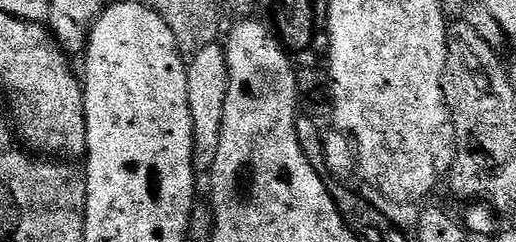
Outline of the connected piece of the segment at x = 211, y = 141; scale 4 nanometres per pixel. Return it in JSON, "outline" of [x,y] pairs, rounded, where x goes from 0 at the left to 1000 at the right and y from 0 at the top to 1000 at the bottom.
{"outline":[[[421,174],[403,182],[393,207],[372,219],[362,277],[362,405],[374,492],[374,690],[384,715],[403,719],[424,620],[424,554],[444,368],[444,293],[434,194]]]}

